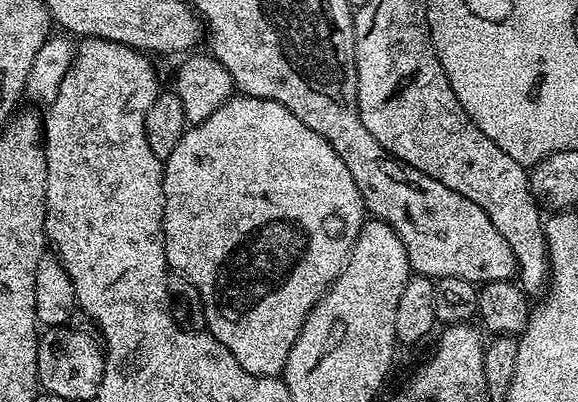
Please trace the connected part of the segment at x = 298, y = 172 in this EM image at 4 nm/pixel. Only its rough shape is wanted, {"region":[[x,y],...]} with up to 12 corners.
{"region":[[232,95],[163,166],[168,269],[282,373],[363,196],[283,104]]}

